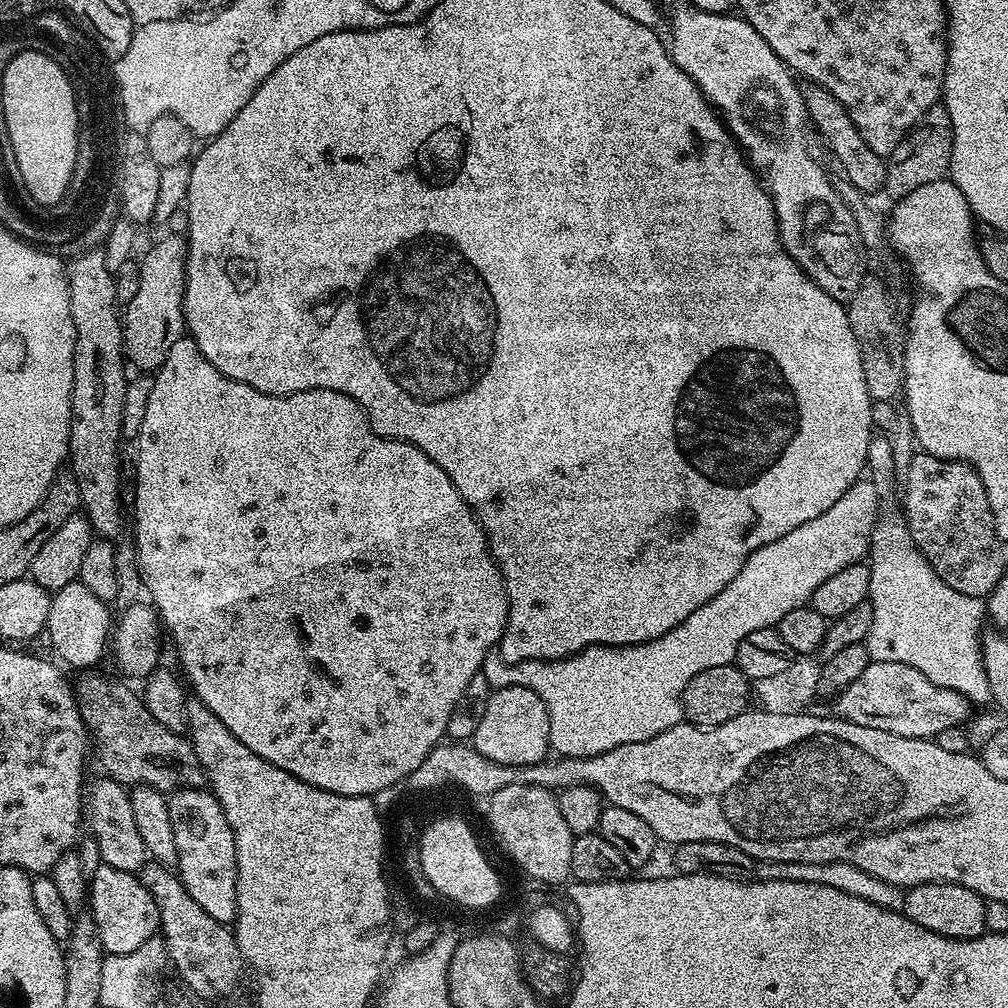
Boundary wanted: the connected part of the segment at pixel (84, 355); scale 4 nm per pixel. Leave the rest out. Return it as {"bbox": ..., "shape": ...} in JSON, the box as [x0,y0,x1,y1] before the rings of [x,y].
{"bbox":[67,250,128,538],"shape":[[[87,250],[81,251],[76,256],[77,260],[70,264],[67,269],[68,293],[70,294],[70,314],[74,318],[74,330],[76,331],[76,345],[74,346],[74,382],[72,383],[72,421],[70,422],[70,438],[68,439],[68,459],[72,477],[78,482],[78,494],[80,495],[80,507],[83,515],[88,517],[92,523],[93,533],[100,538],[116,538],[121,535],[120,527],[124,524],[124,516],[120,513],[120,444],[122,445],[122,406],[124,405],[124,395],[128,389],[126,375],[126,357],[124,355],[124,325],[122,323],[122,312],[118,307],[116,298],[116,277],[106,268],[103,251]]]}

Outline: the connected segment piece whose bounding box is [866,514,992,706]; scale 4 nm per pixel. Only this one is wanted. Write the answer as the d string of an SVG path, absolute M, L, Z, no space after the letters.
M881 515L876 521L874 530L872 531L872 543L870 545L870 590L868 591L868 600L874 610L874 622L870 622L870 630L868 631L868 659L869 661L877 660L878 662L902 662L914 666L914 670L922 670L922 674L926 674L926 678L930 678L930 682L934 682L934 686L942 686L946 690L954 690L960 692L973 705L988 704L992 699L990 694L990 682L986 682L986 670L982 666L982 654L980 653L980 633L982 625L980 623L986 620L986 604L981 597L971 596L970 594L958 594L958 590L954 590L954 586L946 586L946 582L942 582L942 578L938 578L938 574L930 566L930 562L926 562L926 558L918 550L918 546L914 546L914 538L908 529L908 521L903 515L896 516Z

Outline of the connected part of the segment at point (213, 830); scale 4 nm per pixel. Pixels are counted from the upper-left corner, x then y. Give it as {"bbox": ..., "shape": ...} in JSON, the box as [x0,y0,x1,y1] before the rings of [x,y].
{"bbox":[168,788,236,925],"shape":[[[182,788],[168,796],[170,822],[174,825],[174,846],[178,846],[176,868],[182,883],[218,922],[231,925],[236,919],[236,851],[234,830],[226,822],[226,814],[211,791],[204,788]]]}

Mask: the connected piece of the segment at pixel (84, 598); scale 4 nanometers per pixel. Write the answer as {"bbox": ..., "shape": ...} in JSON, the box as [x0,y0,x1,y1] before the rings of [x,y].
{"bbox":[46,578,114,669],"shape":[[[79,578],[51,593],[51,598],[46,637],[52,643],[53,650],[72,668],[95,669],[96,663],[104,656],[104,647],[109,647],[114,629],[114,616],[108,613],[109,605],[86,590]]]}

